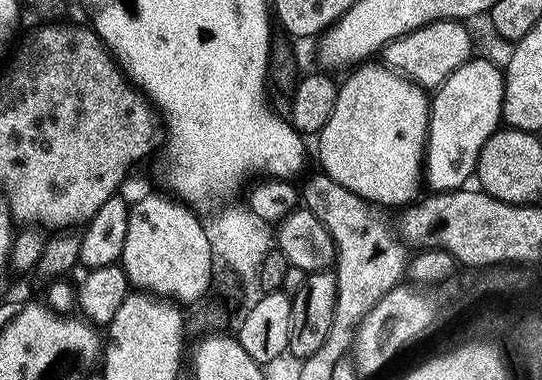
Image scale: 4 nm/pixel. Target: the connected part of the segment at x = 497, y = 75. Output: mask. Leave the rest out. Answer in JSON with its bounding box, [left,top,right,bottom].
[425,56,503,193]

